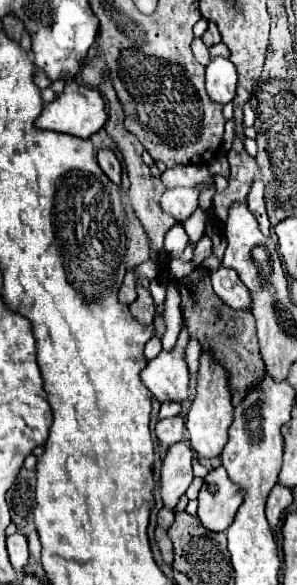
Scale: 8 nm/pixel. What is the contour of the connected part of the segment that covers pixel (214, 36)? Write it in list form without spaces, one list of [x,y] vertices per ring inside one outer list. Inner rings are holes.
[[[209,22],[209,32],[204,33],[202,40],[208,47],[221,42],[221,35],[215,22]]]

